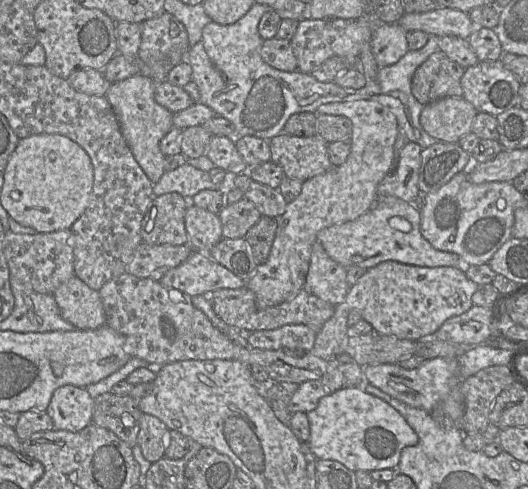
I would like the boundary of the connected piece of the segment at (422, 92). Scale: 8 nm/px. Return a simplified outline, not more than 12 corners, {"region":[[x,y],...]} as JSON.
{"region":[[442,52],[414,72],[413,96],[423,105],[462,97],[465,68]]}

